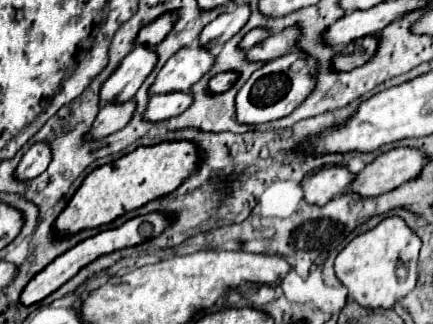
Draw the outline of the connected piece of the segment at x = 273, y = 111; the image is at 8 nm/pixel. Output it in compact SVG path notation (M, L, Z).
M294 49L284 57L264 63L236 95L236 119L240 123L268 123L280 117L290 115L304 99L314 91L318 79L318 61L306 51Z

